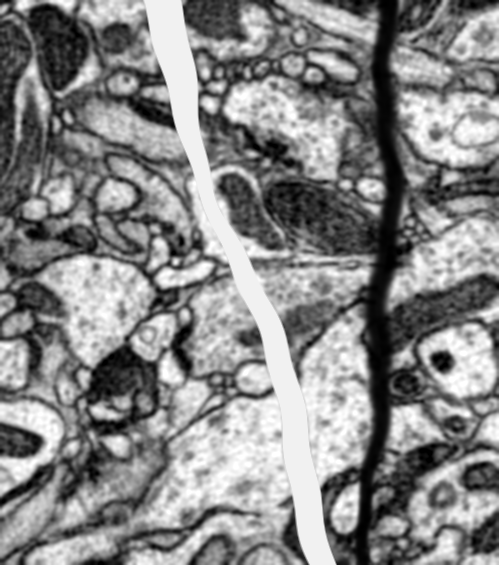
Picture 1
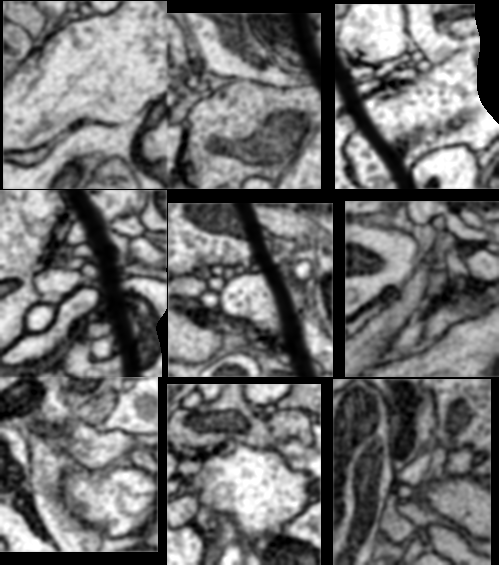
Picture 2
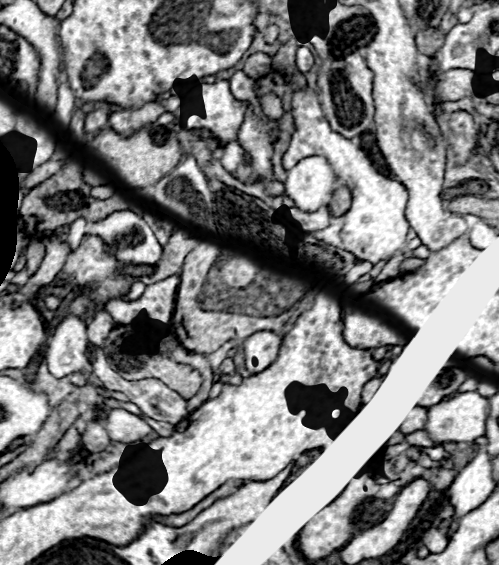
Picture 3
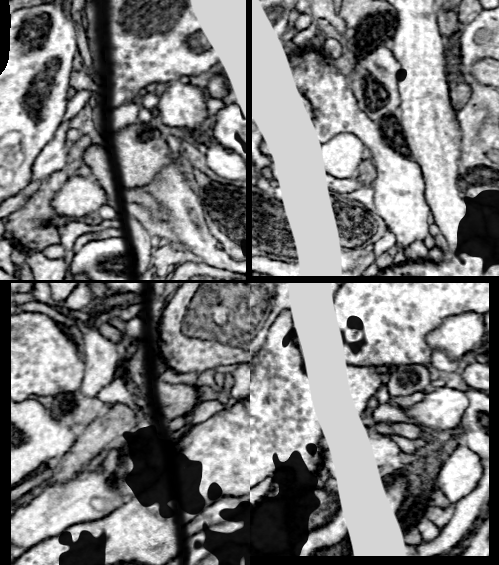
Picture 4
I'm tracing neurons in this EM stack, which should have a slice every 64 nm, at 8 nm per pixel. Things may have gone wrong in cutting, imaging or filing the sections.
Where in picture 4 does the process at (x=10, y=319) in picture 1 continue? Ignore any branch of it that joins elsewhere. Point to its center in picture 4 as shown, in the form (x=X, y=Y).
(x=50, y=273)

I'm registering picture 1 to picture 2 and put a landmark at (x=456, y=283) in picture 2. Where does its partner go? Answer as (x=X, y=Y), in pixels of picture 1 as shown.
(x=97, y=466)

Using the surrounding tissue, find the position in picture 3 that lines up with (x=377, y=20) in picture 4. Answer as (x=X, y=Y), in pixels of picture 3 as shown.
(x=353, y=28)

